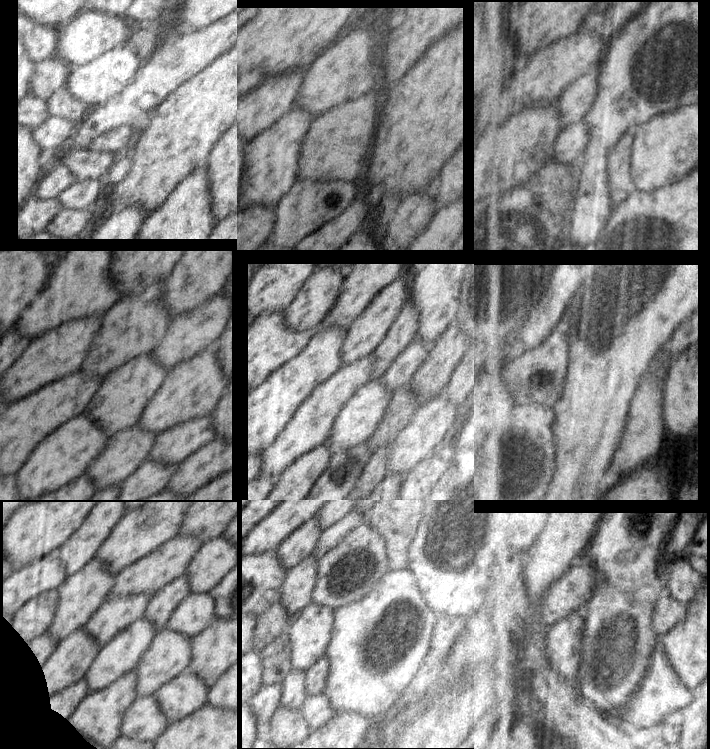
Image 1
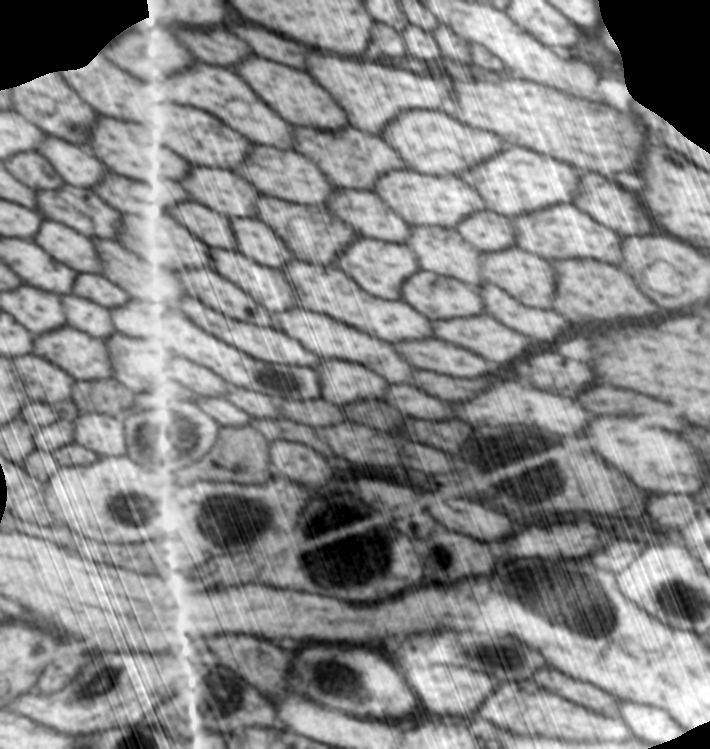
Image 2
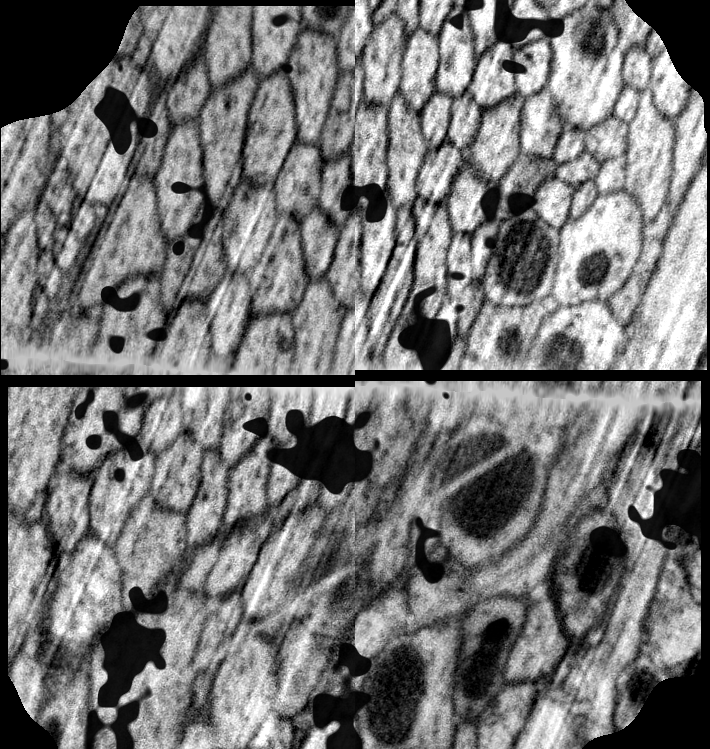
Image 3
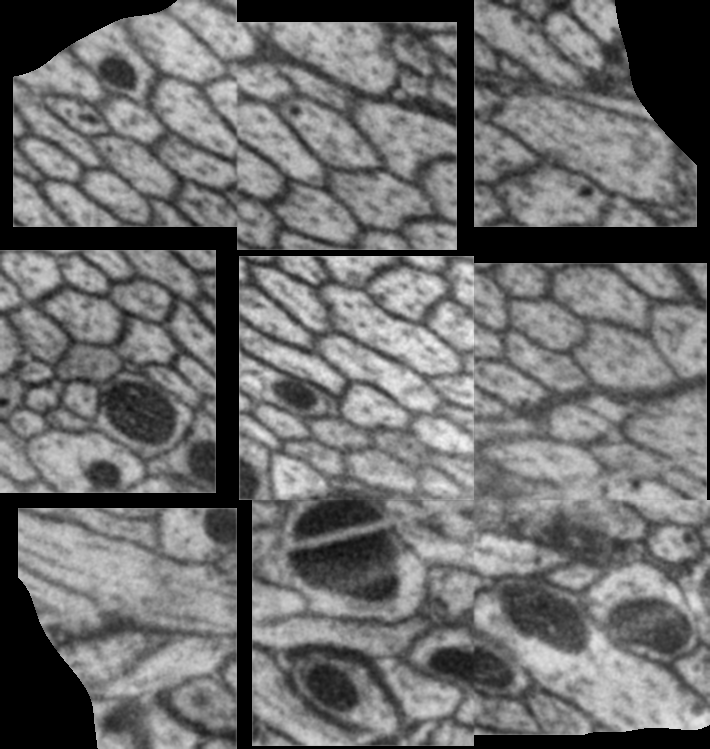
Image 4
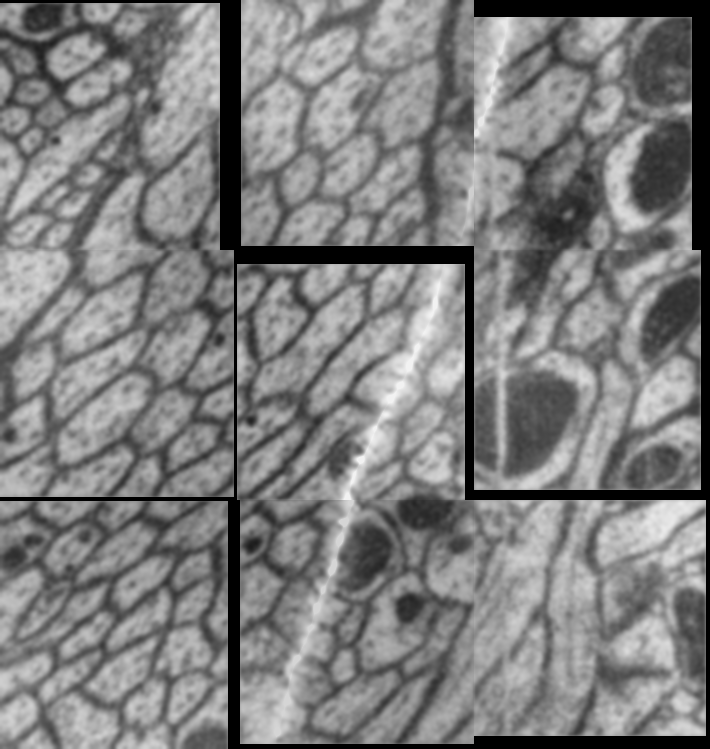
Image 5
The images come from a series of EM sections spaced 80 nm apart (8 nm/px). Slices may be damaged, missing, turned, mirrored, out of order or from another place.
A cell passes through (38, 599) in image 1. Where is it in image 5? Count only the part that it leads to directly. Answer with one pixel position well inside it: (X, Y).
(52, 600)

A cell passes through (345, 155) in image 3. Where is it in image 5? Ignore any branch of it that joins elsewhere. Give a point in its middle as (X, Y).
(198, 440)

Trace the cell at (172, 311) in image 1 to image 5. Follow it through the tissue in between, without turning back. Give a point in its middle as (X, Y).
(255, 215)

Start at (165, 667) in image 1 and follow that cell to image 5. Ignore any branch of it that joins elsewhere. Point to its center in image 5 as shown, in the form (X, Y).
(184, 649)

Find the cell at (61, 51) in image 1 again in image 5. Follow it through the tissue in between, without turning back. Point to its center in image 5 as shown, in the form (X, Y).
(82, 50)

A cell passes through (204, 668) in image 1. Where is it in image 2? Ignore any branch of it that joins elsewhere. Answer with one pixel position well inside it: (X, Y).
(85, 359)

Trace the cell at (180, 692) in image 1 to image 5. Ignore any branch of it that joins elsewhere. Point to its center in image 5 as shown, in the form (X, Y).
(186, 694)

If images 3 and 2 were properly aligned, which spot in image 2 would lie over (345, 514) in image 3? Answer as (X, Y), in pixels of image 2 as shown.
(462, 436)

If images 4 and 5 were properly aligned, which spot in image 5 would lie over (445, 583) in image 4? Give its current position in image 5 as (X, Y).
(573, 335)

